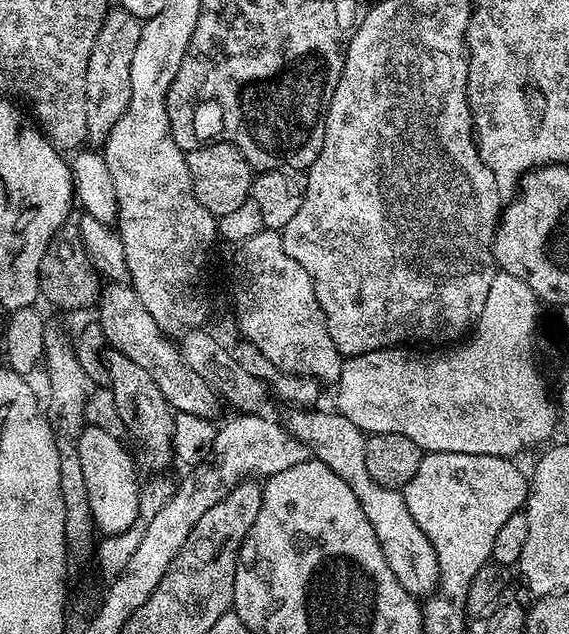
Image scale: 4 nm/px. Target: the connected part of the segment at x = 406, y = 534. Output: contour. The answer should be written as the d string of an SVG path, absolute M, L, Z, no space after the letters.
M330 410L330 413L316 411L294 412L290 422L288 421L290 433L307 445L315 459L330 467L338 478L350 486L363 514L366 515L366 520L374 529L386 564L390 566L391 573L401 583L402 588L417 598L433 595L440 582L437 552L410 514L403 491L380 486L370 478L365 462L367 437L360 428L335 410Z

